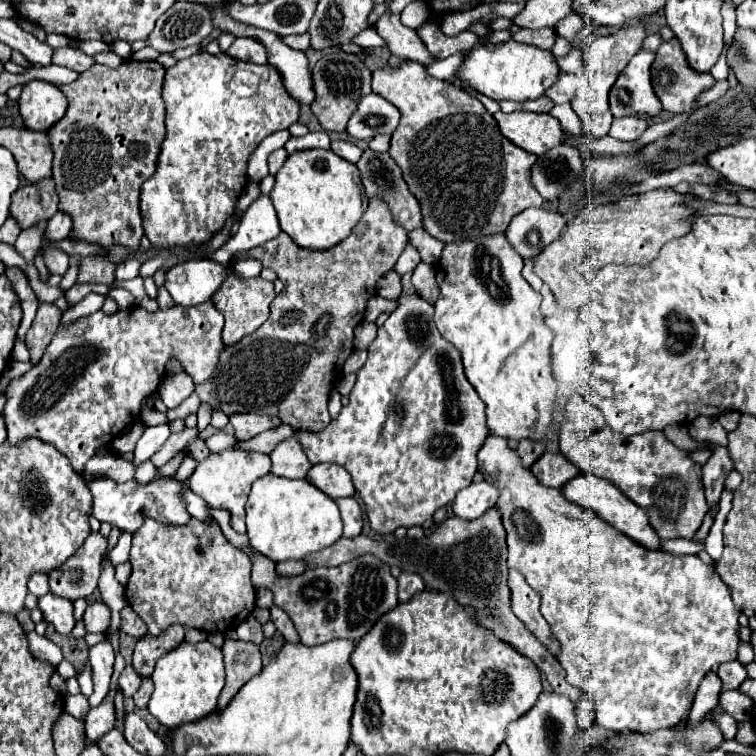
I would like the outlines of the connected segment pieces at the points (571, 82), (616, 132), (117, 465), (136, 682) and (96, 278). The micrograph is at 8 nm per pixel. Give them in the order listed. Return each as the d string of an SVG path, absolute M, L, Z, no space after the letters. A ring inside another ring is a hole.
M560 73L558 81L546 91L546 95L556 103L568 103L572 101L572 97L576 95L576 87L578 87L578 81L576 81L576 75L570 75L570 73Z
M622 117L622 119L614 119L608 135L612 135L618 141L636 141L646 131L646 127L648 127L648 123L644 119Z
M106 455L106 457L92 457L88 465L84 467L86 475L100 475L100 477L112 477L118 483L130 481L134 477L136 465L134 461L126 461L116 455Z
M126 665L124 671L122 671L120 677L118 677L118 683L120 683L120 687L122 687L124 697L132 697L132 695L138 691L138 687L140 687L142 677L136 673L136 669L134 669L132 665Z
M90 257L90 259L82 261L82 265L80 265L78 283L104 283L104 285L112 285L116 281L114 269L116 269L116 265L112 265L110 261L102 259L102 257Z

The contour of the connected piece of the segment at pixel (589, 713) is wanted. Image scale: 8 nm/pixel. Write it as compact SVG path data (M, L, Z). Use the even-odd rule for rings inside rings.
M582 697L576 703L576 719L578 719L578 727L580 729L588 729L594 725L594 709L592 709L592 701L588 701L586 697Z

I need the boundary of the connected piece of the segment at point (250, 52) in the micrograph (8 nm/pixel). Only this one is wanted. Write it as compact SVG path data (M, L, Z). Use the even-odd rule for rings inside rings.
M238 37L232 47L228 49L228 55L240 59L240 61L252 61L252 63L268 63L268 51L260 41L254 37Z

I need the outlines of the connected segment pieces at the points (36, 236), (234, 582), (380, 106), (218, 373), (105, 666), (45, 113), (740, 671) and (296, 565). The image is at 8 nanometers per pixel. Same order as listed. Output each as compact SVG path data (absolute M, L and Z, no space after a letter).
M48 220L22 230L15 242L15 249L26 260L33 261L42 244L42 234L46 229Z
M144 517L140 531L132 535L130 549L132 575L126 585L126 599L138 617L148 625L150 635L160 635L168 625L180 623L184 627L202 629L206 633L226 633L238 627L256 607L256 591L250 581L250 559L232 547L224 537L218 521L200 521L190 517L188 525L160 525Z
M370 93L360 99L356 113L348 121L348 133L356 139L392 135L400 123L400 111L384 97Z
M374 197L368 203L368 209L358 221L356 229L352 229L352 233L332 249L324 251L300 249L286 233L280 233L272 241L266 241L266 245L248 249L248 253L238 253L236 259L256 257L262 263L262 267L272 269L278 275L278 279L284 283L284 291L270 303L268 321L258 331L244 337L236 345L226 347L224 353L220 355L220 363L214 369L212 377L196 385L200 401L210 403L212 409L220 407L226 415L232 413L276 415L294 429L322 431L330 423L330 413L328 413L330 389L340 379L342 365L348 359L348 355L354 351L352 331L364 319L366 301L376 293L380 277L384 277L384 273L388 273L388 269L392 269L394 263L398 261L398 257L406 247L406 241L408 241L408 231L396 225L392 221L388 205Z
M104 639L98 645L90 647L88 657L94 671L94 693L88 702L90 708L94 708L102 703L102 699L110 691L110 679L112 679L112 667L114 667L114 647L110 639Z
M42 79L26 83L18 103L24 125L34 131L48 131L56 121L64 117L68 109L64 93L56 85Z
M736 659L736 661L726 661L724 665L718 667L718 677L722 679L722 689L738 689L740 681L744 681L746 675L746 667Z
M282 561L276 565L276 575L298 575L306 569L306 563L302 561Z

